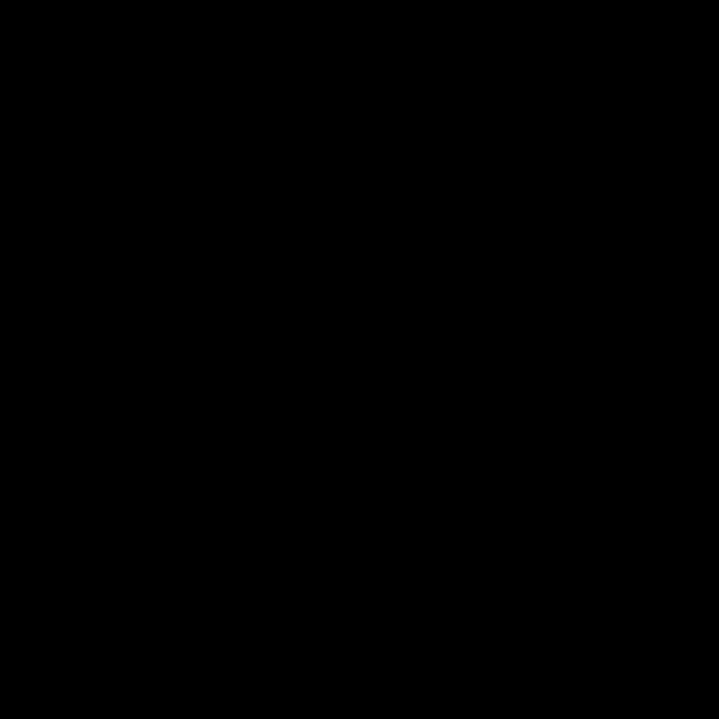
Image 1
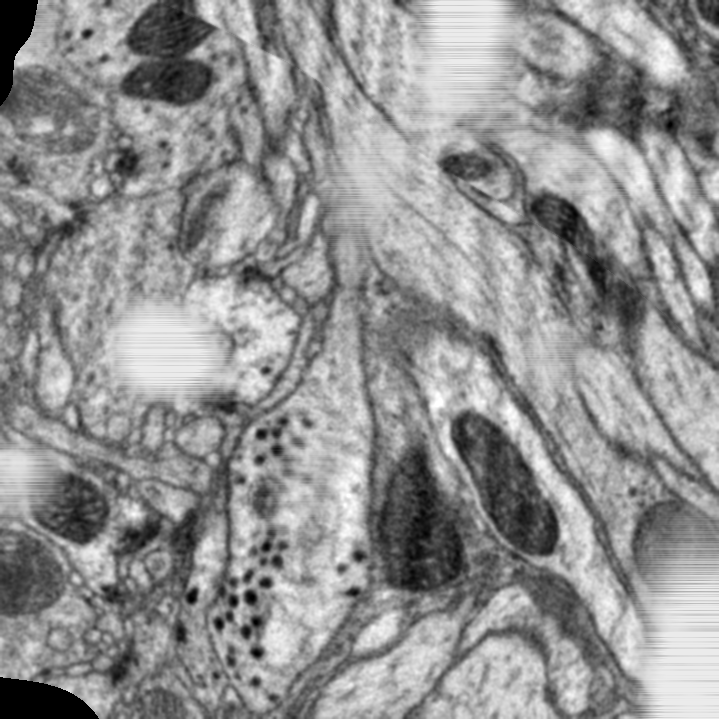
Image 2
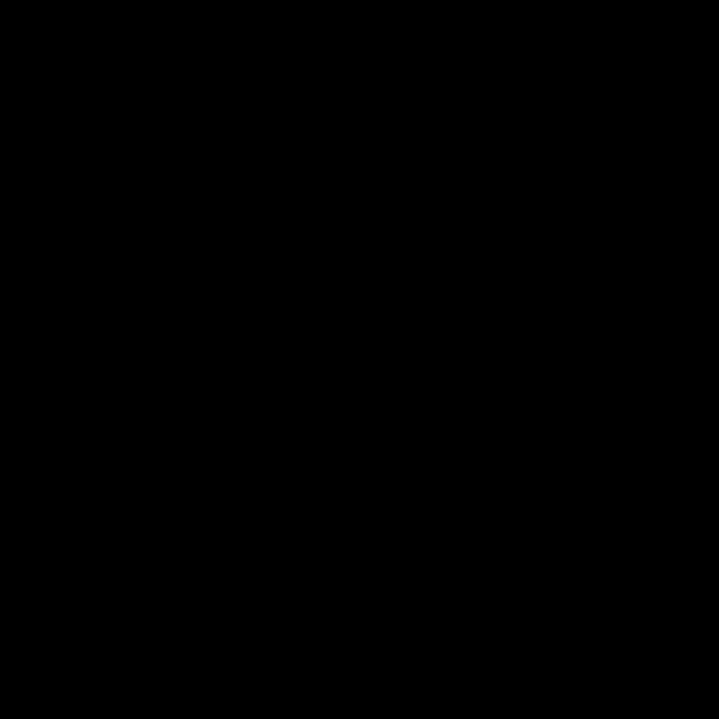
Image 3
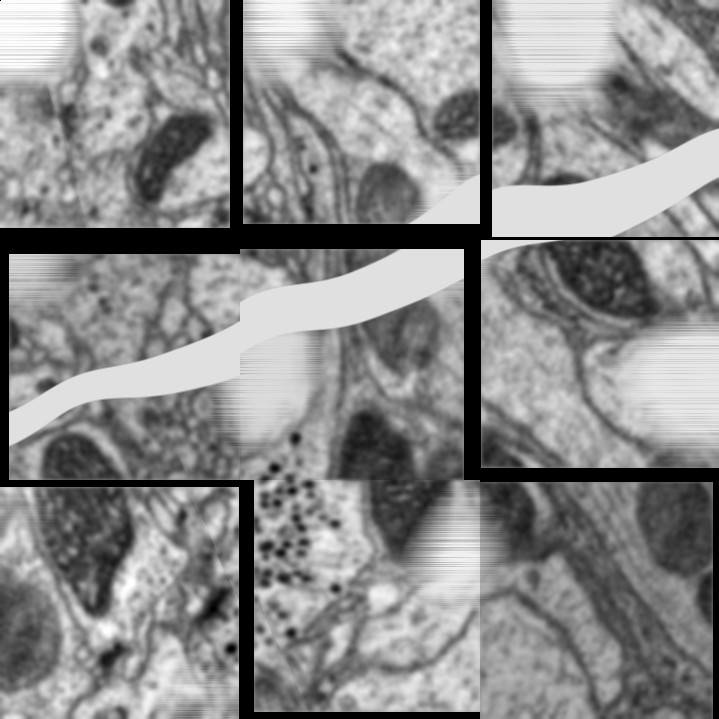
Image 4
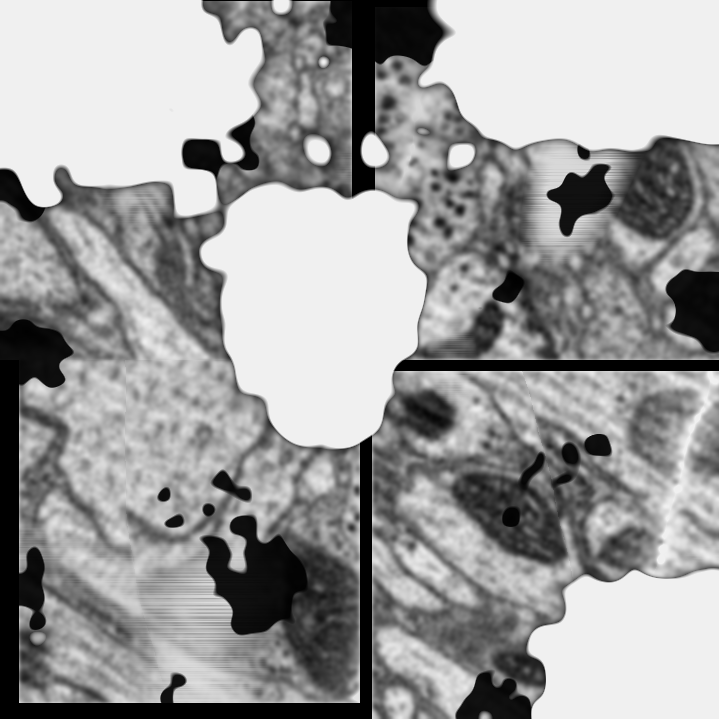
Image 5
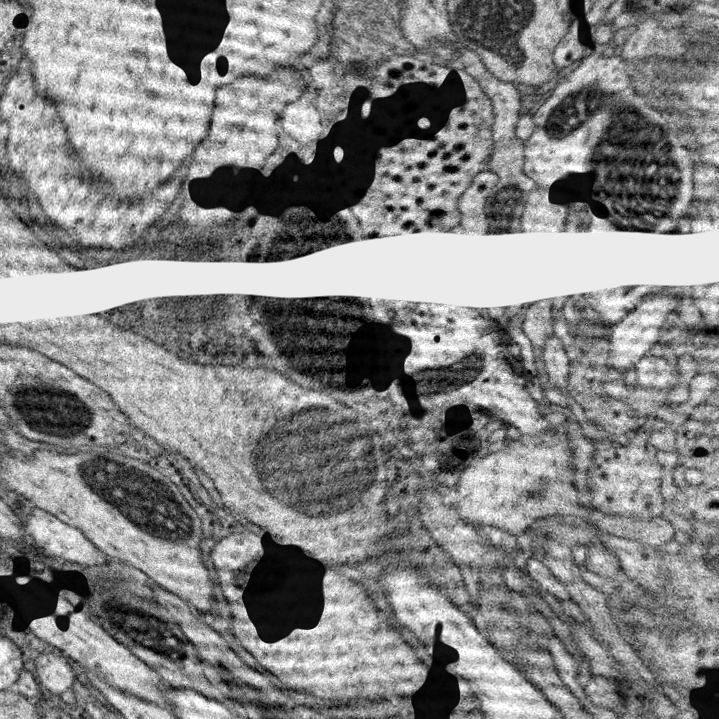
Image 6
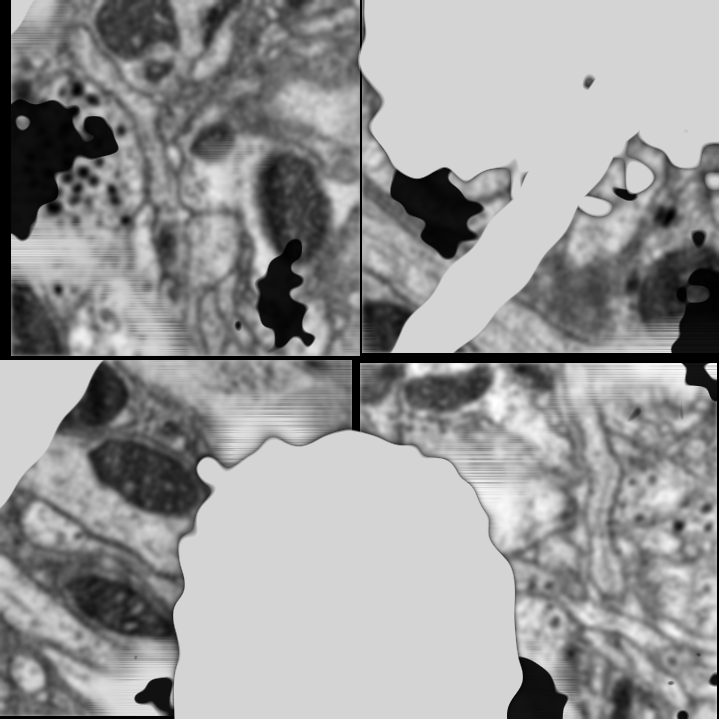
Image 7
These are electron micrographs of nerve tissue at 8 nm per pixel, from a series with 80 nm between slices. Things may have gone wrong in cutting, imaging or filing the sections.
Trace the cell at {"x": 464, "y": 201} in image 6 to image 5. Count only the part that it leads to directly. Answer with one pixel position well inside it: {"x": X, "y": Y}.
{"x": 491, "y": 175}

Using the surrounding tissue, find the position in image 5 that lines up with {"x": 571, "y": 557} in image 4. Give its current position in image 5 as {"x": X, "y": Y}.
{"x": 126, "y": 607}

